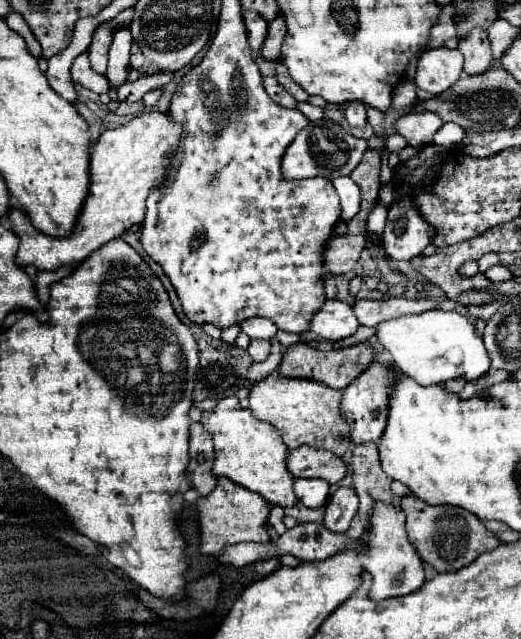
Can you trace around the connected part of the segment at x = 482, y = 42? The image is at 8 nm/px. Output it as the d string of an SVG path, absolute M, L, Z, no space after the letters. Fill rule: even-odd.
M475 28L469 38L459 42L459 50L465 56L465 72L467 74L483 74L491 66L491 48L485 30Z

